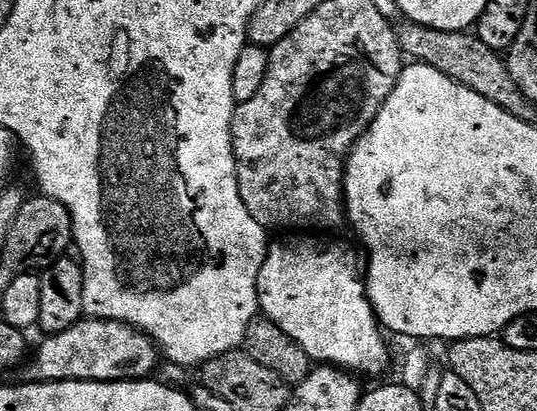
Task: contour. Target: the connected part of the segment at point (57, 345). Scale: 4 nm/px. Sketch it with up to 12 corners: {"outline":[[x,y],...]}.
{"outline":[[82,319],[48,334],[33,383],[140,381],[159,350],[134,325]]}

